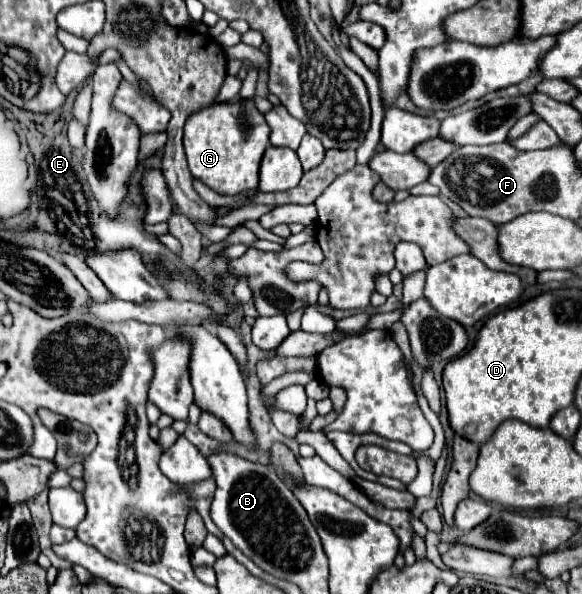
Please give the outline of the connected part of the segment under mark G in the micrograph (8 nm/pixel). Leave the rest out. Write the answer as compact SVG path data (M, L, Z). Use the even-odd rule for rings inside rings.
M253 100L233 104L213 104L195 112L185 124L185 154L193 178L207 184L217 194L235 196L259 186L259 164L269 140L269 128Z

